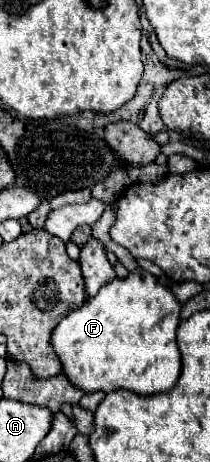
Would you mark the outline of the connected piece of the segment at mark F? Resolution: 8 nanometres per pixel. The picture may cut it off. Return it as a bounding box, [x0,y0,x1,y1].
[52,269,182,395]

